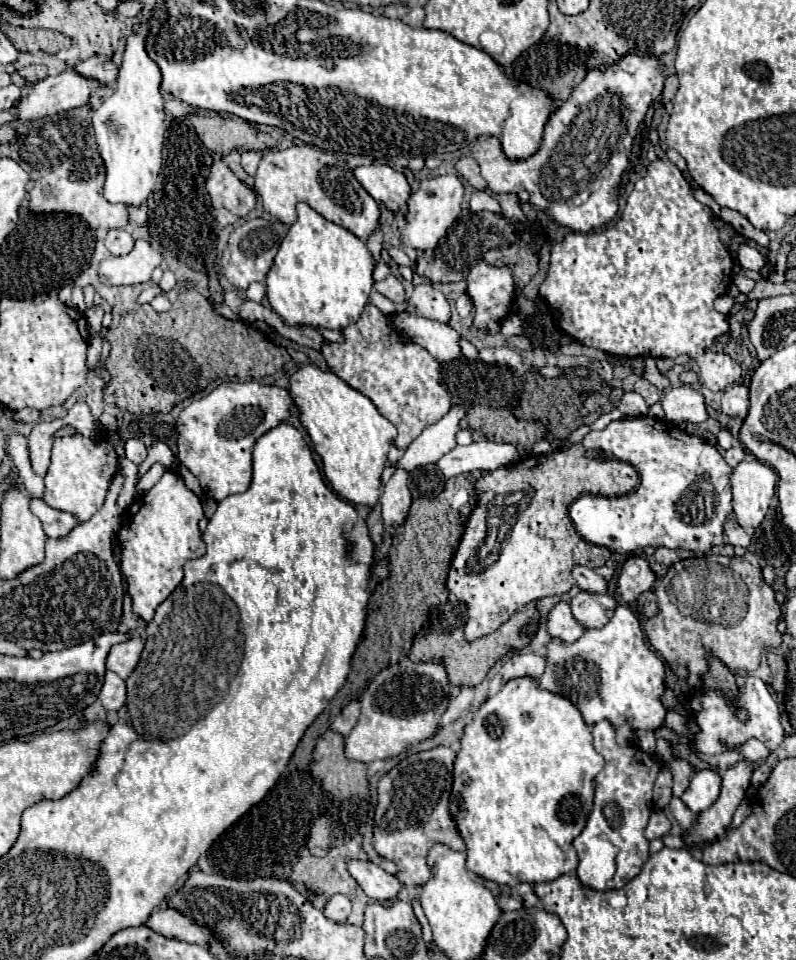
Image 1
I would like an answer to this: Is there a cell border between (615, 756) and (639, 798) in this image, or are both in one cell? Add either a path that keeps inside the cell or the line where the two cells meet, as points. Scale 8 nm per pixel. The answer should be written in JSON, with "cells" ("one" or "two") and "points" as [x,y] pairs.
{"cells":"one","points":[[630,770],[640,790]]}

